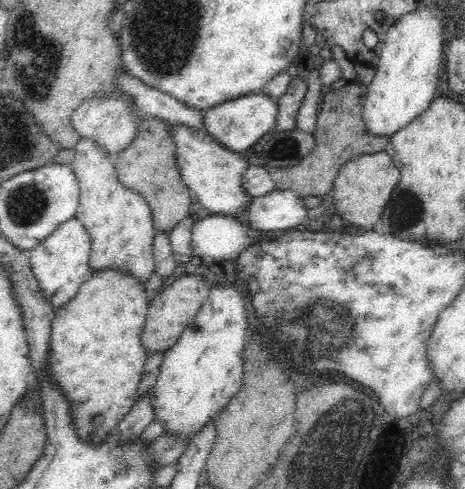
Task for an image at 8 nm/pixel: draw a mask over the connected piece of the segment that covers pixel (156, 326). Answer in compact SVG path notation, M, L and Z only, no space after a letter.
M182 274L172 284L159 288L158 294L150 302L141 334L141 341L145 346L145 351L152 354L156 350L167 351L170 346L174 346L176 340L184 332L184 328L193 322L193 318L206 302L210 291L210 284L200 274Z

